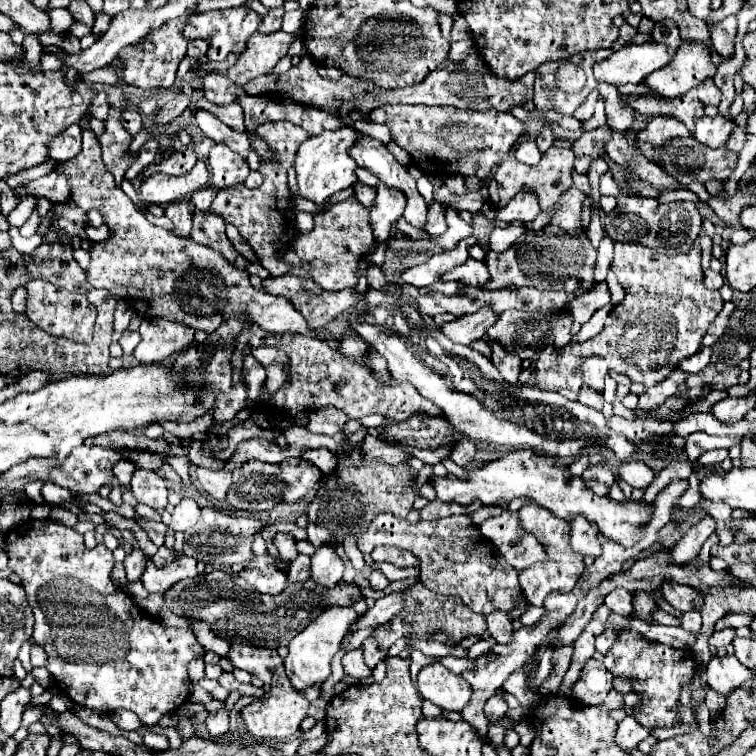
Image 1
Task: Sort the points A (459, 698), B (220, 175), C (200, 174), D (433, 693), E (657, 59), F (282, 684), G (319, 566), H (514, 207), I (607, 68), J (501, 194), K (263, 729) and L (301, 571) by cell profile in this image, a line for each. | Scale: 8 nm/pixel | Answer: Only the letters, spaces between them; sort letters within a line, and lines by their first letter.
A D
B
C
E I
F K
G
H
J
L

